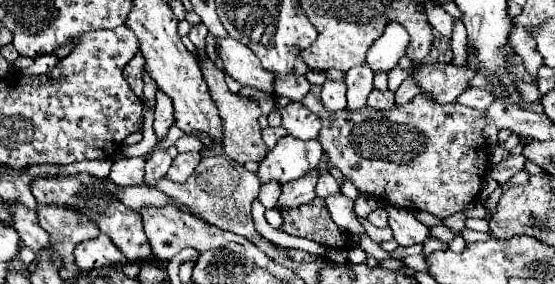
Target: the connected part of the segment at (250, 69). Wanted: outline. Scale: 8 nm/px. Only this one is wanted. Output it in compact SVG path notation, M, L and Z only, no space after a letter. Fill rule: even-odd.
M226 37L226 39L218 39L216 41L220 47L220 55L224 61L224 71L238 81L242 87L254 87L266 95L276 95L274 93L274 77L272 73L268 73L258 57L240 41Z

